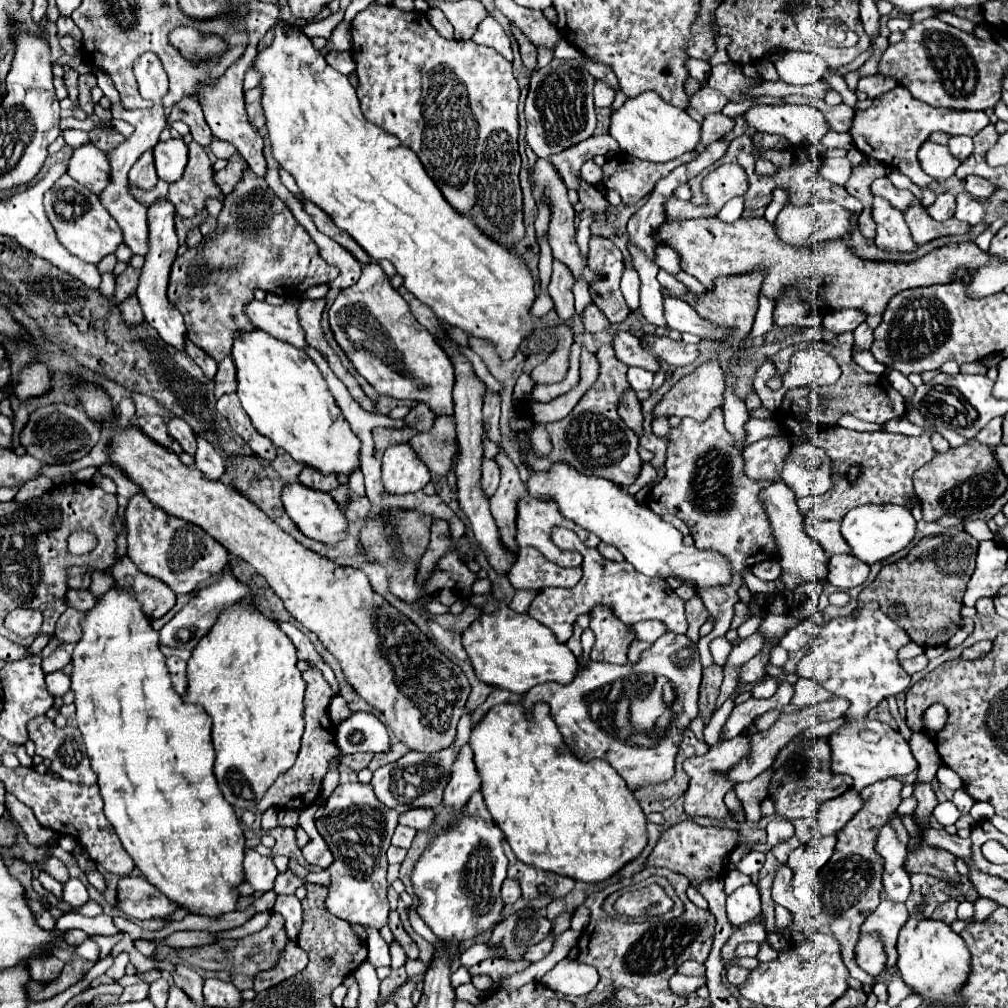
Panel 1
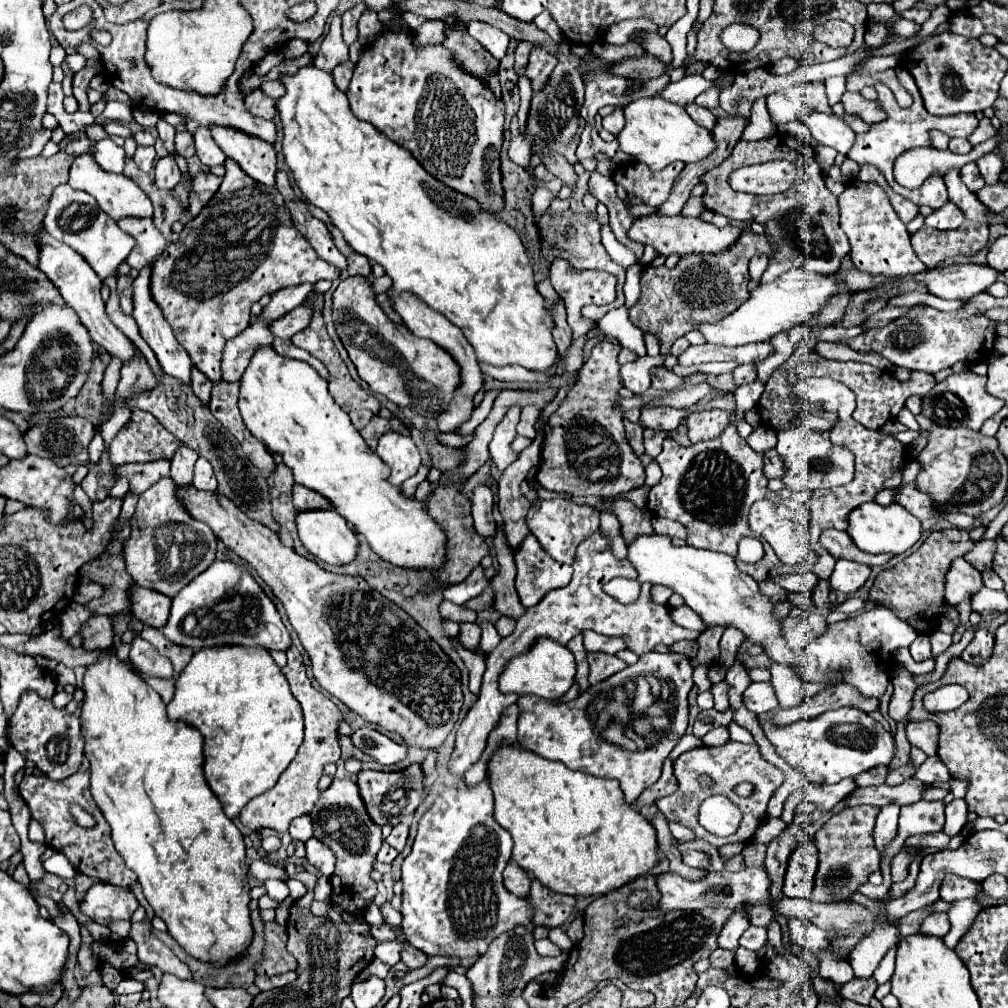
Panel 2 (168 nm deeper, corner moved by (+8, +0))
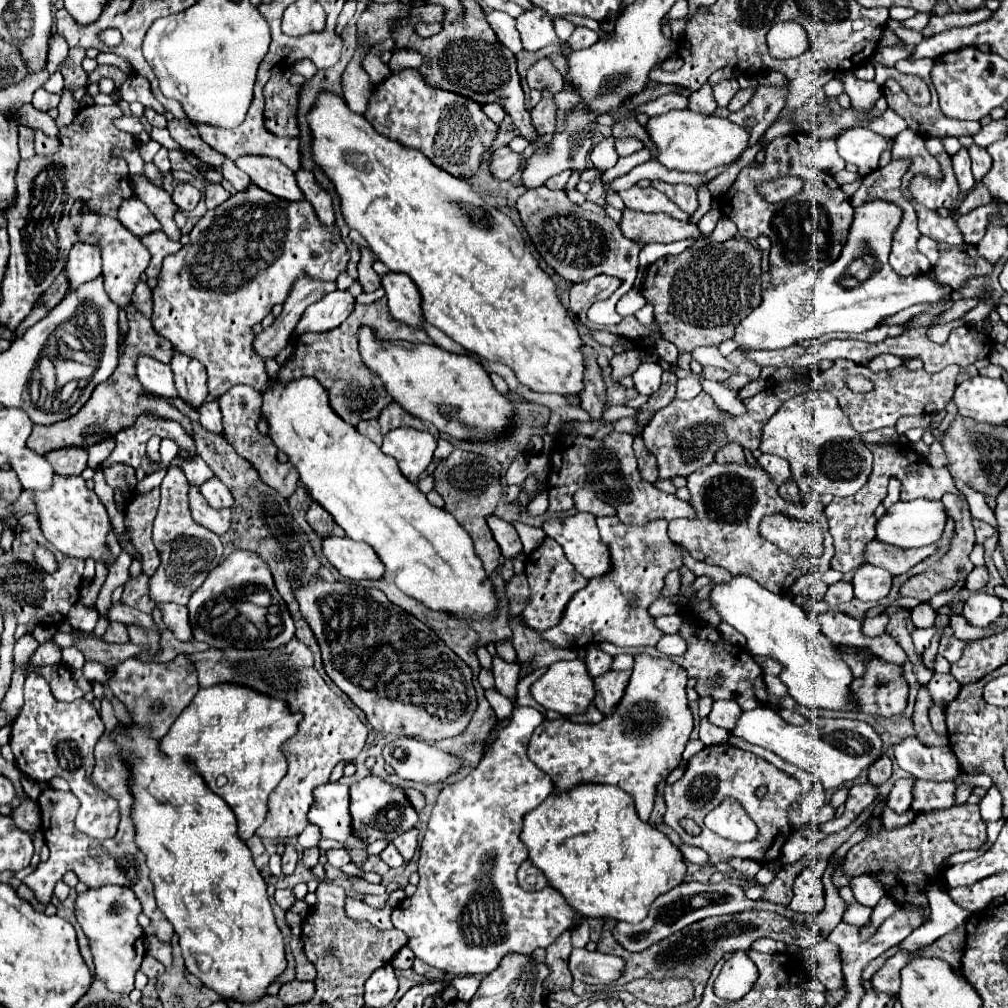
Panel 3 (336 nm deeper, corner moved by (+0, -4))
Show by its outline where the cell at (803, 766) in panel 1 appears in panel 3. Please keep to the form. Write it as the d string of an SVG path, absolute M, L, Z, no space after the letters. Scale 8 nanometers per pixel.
M853 785L849 787L849 795L847 795L847 803L845 803L845 819L847 825L867 807L873 803L873 799L877 797L877 789L875 785Z

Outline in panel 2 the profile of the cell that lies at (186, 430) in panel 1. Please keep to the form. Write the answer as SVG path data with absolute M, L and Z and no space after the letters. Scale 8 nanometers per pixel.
M179 449L179 453L175 453L173 461L171 461L171 477L179 487L189 487L193 483L193 465L199 459L199 455L191 449Z

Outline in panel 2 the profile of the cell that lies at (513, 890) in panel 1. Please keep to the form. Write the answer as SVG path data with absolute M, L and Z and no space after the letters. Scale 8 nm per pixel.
M509 863L503 871L503 879L505 879L505 887L511 891L511 893L517 893L521 897L527 897L529 895L529 889L531 889L531 877L525 869L521 869L517 863Z

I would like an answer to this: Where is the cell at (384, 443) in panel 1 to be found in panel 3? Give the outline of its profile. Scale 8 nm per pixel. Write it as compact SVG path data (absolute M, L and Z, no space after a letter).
M389 403L383 409L383 413L379 415L377 421L381 425L381 433L383 435L389 433L389 431L393 431L393 429L397 429L397 427L413 427L413 429L419 429L419 431L427 429L427 425L421 419L417 419L417 417L409 415L407 411L403 411L399 403Z

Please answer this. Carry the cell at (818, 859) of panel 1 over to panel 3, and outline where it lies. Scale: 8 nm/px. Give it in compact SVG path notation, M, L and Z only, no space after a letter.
M815 859L811 861L795 879L793 885L793 901L789 907L799 913L813 913L817 915L825 905L825 891L823 891L823 873L827 861Z

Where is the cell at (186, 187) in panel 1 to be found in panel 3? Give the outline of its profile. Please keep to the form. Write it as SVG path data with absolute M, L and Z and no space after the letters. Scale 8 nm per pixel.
M173 119L173 121L167 123L167 129L169 129L171 137L173 137L183 149L199 155L199 159L201 159L203 163L209 163L209 165L221 165L221 163L223 163L223 155L215 153L215 149L211 149L187 121Z

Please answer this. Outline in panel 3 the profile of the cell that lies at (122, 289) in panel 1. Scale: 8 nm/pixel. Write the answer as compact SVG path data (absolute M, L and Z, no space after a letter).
M139 281L133 293L131 303L135 305L135 309L139 309L147 319L151 319L151 309L153 309L153 301L151 301L151 289L147 287L147 283Z

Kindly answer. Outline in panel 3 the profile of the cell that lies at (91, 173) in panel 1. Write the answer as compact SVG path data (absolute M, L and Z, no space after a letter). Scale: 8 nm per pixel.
M135 195L129 199L123 199L123 203L119 207L119 221L137 237L161 229L159 221L149 211L149 207Z

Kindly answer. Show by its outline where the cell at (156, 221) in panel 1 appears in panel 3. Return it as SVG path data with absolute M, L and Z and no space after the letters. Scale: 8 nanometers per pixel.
M173 349L171 369L175 375L175 387L179 397L187 399L193 407L199 407L207 397L207 371L199 361Z

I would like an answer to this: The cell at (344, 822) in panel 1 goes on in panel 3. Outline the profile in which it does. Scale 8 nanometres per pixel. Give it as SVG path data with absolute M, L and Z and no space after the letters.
M327 783L315 789L315 801L309 811L309 823L315 823L321 829L321 835L335 839L345 845L351 863L361 865L367 855L367 843L359 841L351 833L351 813L349 813L349 787L343 783Z

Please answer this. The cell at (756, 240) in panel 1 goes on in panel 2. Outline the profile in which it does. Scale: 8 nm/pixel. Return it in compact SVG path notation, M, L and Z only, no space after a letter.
M647 215L647 217L637 217L631 225L631 229L627 231L627 237L643 243L643 245L651 245L657 253L661 255L671 255L671 253L679 253L679 255L687 255L687 253L719 253L723 249L727 249L727 245L735 243L741 235L741 229L735 225L725 225L725 227L715 227L713 223L705 223L703 219L693 219L693 217L669 217L669 215Z

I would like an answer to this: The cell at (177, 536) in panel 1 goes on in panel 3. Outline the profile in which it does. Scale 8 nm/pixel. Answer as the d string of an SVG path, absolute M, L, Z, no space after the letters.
M171 467L161 483L161 505L153 523L153 541L159 549L159 569L149 579L149 597L155 603L173 601L179 605L187 605L189 597L203 585L209 571L221 563L223 545L217 533L203 529L203 525L195 523L187 503L189 481L183 471Z

